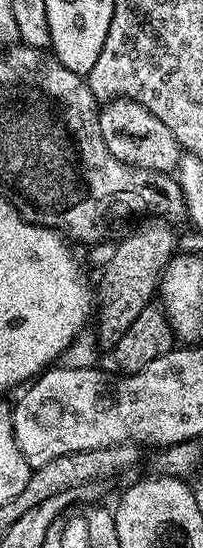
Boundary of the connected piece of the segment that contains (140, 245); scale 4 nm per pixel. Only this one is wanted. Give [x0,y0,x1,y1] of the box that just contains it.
[95,222,178,348]

